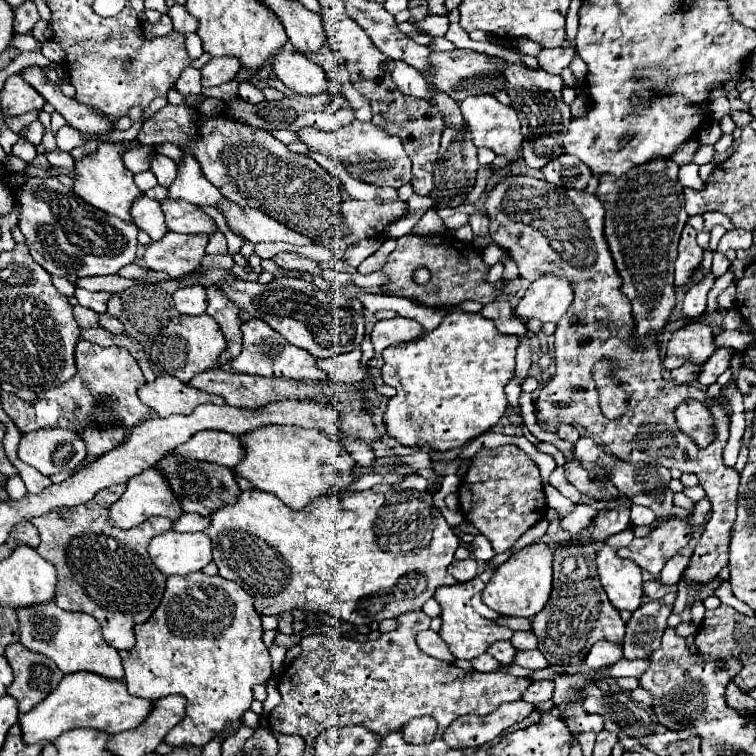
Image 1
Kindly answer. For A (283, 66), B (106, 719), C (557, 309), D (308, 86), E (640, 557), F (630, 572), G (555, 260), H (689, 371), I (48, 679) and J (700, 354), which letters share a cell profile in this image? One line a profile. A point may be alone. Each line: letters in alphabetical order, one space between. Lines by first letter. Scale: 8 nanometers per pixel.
A D
B
C
E
F
G
H
I
J

